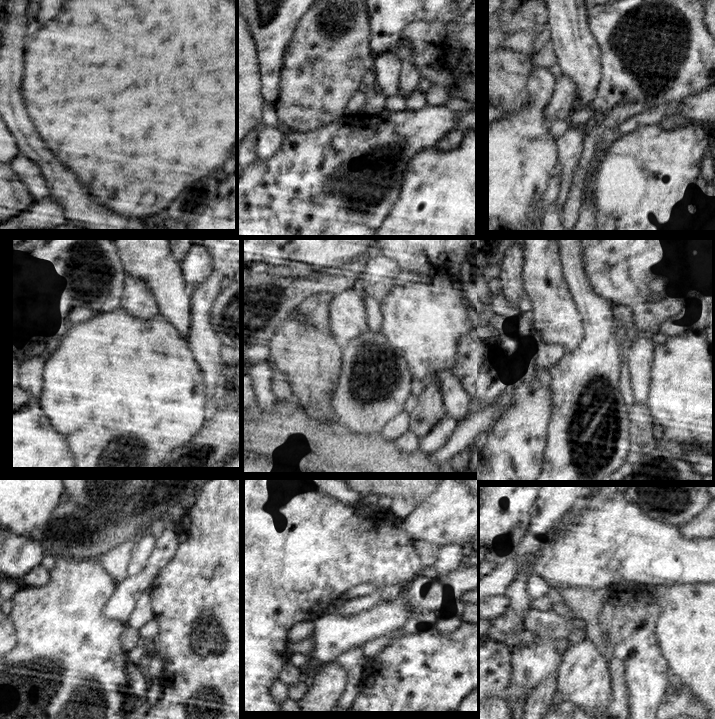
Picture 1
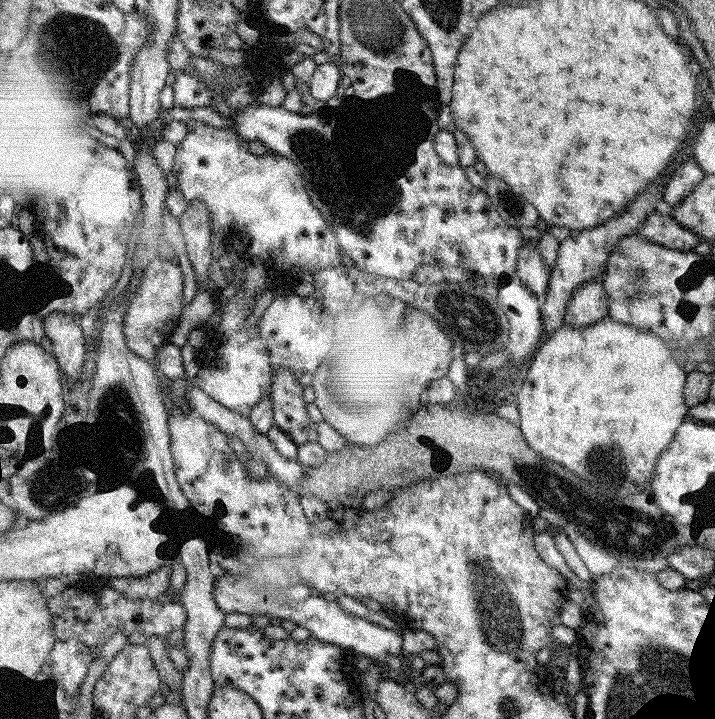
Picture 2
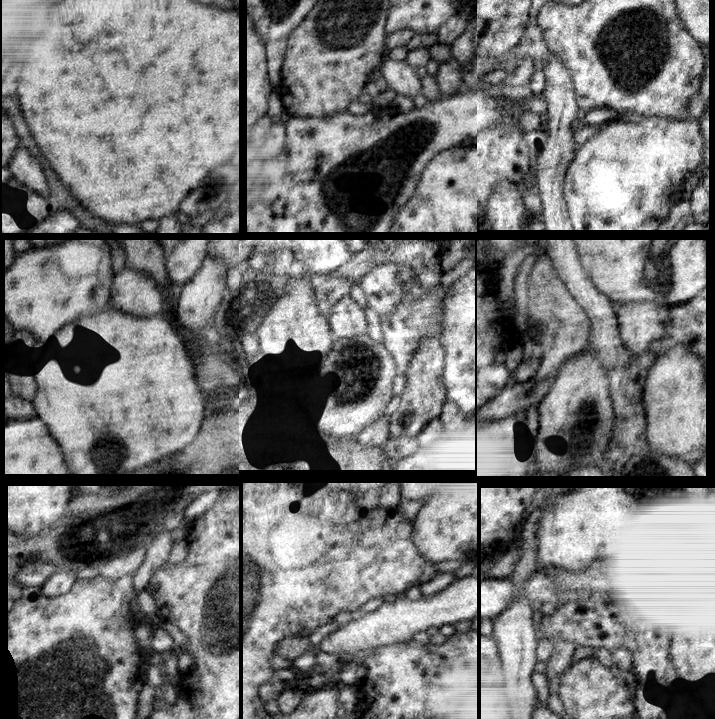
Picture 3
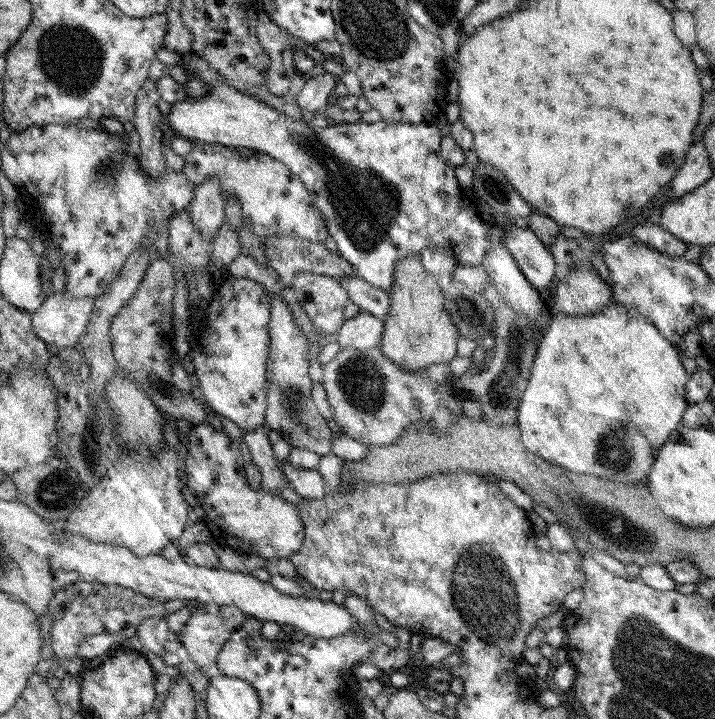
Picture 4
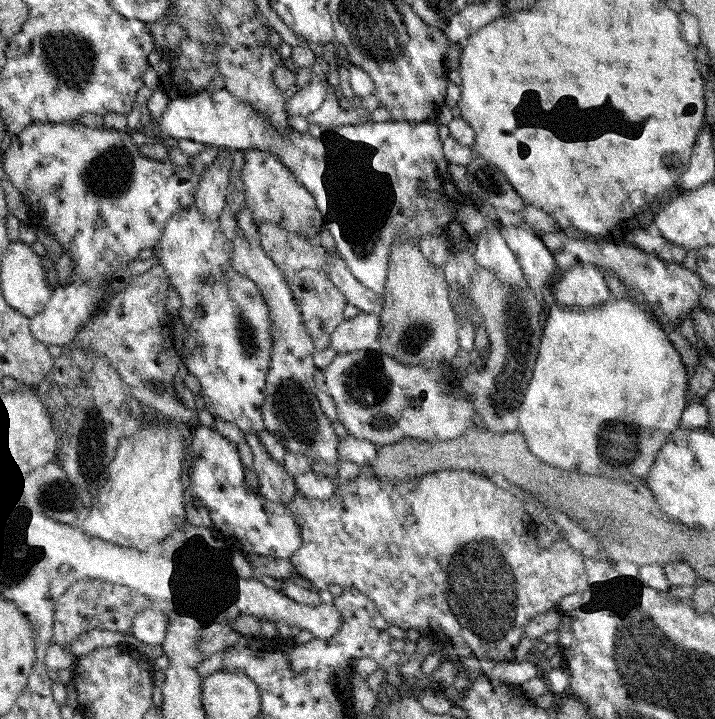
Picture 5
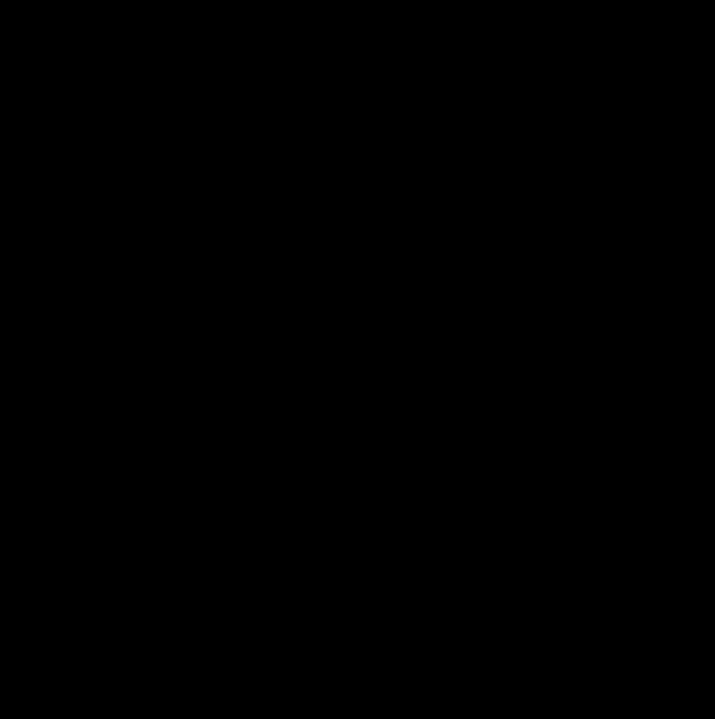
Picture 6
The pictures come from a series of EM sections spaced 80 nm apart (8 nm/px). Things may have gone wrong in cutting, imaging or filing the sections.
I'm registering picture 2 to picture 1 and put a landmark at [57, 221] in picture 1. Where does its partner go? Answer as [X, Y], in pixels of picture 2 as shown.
[653, 233]

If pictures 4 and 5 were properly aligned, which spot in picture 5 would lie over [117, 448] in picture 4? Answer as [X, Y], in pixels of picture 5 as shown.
[117, 448]

